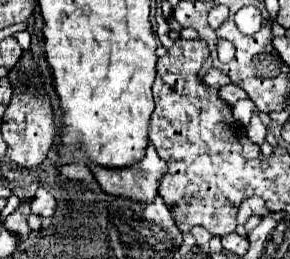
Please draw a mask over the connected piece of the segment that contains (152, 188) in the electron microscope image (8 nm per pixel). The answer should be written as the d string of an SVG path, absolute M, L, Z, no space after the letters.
M152 144L146 148L144 160L140 164L134 164L132 168L124 170L92 168L94 178L98 180L104 192L144 204L152 202L158 196L158 186L166 170L168 170L166 162L156 154Z

